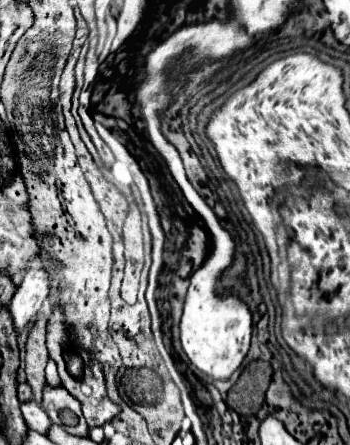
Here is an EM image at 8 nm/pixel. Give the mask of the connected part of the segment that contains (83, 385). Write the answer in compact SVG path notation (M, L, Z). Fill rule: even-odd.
M56 305L52 309L52 313L50 313L48 327L46 327L46 347L48 347L50 359L58 365L58 373L60 373L60 379L62 379L64 389L82 403L82 413L86 417L88 427L102 427L104 423L112 421L122 409L120 409L120 405L112 403L110 397L108 397L108 393L106 393L104 371L102 371L100 361L94 359L94 355L90 351L86 351L76 337L70 335L70 329L68 327L70 325L66 321L64 307Z

